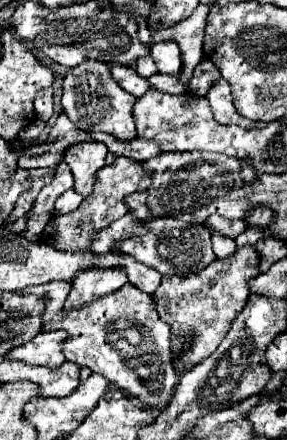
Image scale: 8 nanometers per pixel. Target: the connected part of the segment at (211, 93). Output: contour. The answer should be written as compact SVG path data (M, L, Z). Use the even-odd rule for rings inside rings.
M221 77L217 79L211 89L207 91L205 99L209 101L211 105L211 111L213 111L213 117L215 120L224 125L237 125L239 127L253 127L255 121L251 119L245 119L243 115L237 113L235 105L233 105L233 99L231 99L231 89L229 89L229 83Z

